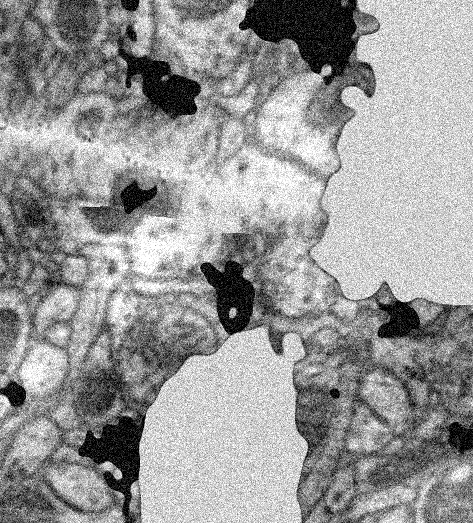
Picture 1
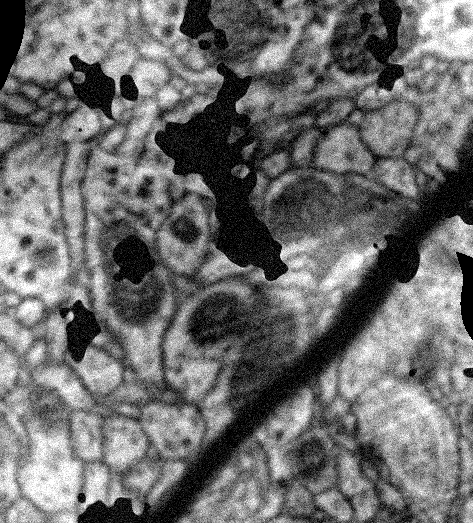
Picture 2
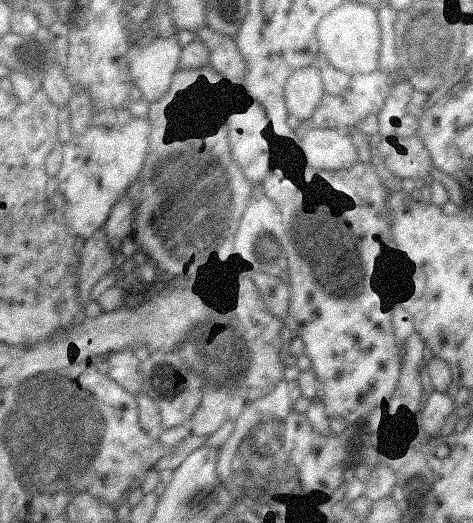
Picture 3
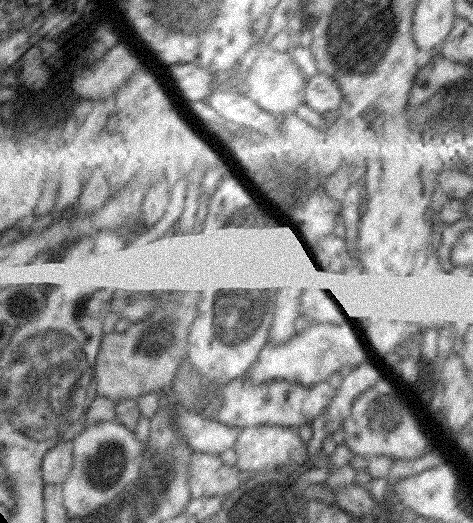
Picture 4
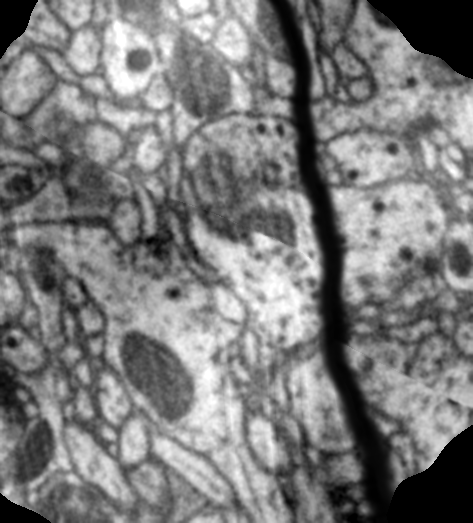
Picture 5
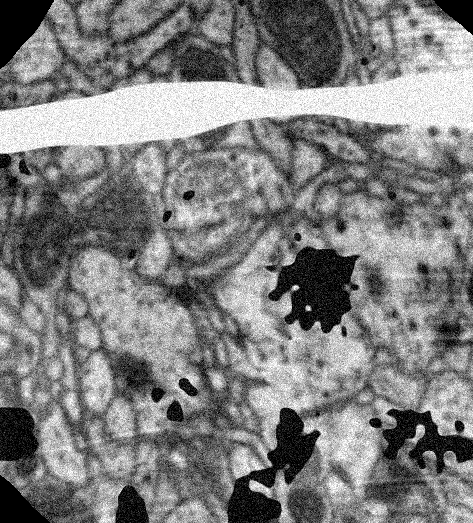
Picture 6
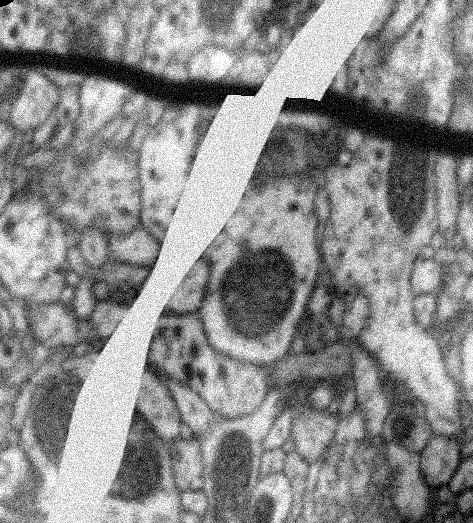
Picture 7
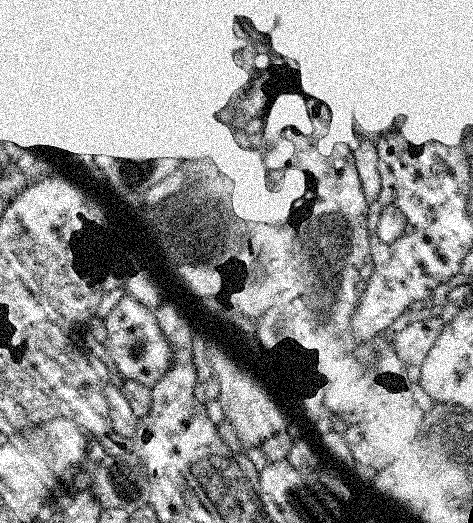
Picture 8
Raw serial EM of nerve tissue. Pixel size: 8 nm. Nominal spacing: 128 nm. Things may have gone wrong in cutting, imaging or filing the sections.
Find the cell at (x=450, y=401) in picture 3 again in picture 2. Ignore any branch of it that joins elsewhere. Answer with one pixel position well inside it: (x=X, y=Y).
(x=122, y=56)

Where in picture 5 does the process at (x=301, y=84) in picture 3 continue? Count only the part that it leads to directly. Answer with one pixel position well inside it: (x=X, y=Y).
(x=232, y=41)

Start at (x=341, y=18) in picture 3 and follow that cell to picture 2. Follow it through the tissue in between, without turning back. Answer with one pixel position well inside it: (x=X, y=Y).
(x=51, y=479)

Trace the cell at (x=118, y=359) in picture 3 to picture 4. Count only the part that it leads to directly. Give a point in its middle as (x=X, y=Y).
(x=237, y=109)

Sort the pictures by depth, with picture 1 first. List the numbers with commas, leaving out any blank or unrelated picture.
1, 6, 5, 7, 4, 2, 8, 3

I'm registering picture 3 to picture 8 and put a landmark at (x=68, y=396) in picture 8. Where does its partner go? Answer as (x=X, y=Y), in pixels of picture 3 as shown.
(x=19, y=149)

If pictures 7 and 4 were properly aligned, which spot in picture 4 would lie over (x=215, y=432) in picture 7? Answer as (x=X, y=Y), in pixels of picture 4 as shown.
(x=205, y=444)

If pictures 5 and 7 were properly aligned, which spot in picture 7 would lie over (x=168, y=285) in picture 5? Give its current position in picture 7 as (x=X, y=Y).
(x=348, y=258)

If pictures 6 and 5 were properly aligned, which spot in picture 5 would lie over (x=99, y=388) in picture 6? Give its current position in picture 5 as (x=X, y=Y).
(x=117, y=380)

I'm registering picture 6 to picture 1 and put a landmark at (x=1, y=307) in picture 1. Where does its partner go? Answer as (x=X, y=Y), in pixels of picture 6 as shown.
(x=348, y=71)

